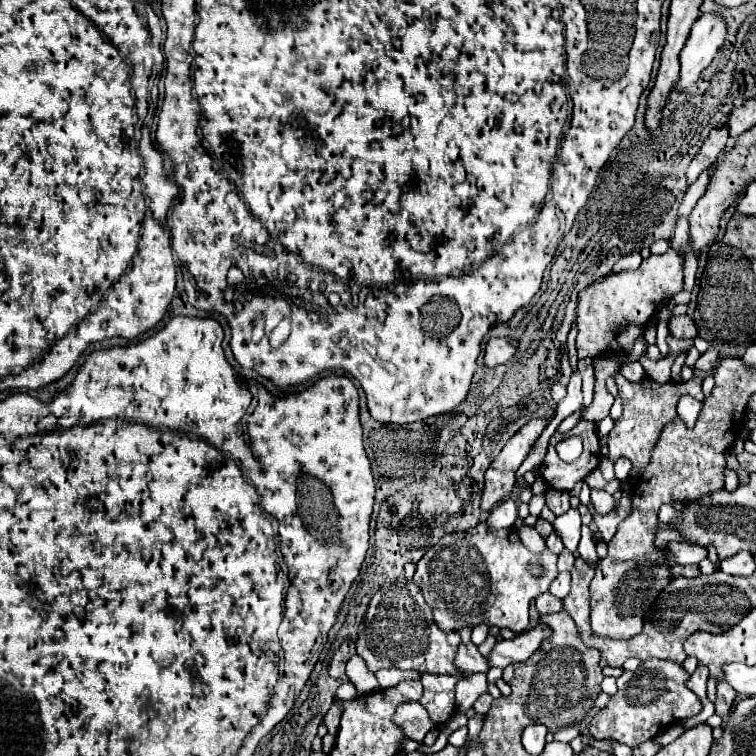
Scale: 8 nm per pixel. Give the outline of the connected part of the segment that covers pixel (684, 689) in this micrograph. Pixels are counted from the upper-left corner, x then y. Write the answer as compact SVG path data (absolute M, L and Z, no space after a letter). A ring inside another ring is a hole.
M660 658L640 662L640 668L636 672L624 670L624 674L618 678L618 692L602 710L594 714L590 722L588 730L592 738L616 738L618 742L636 748L642 742L660 734L666 726L700 714L702 704L698 696L686 686L688 678L690 674L684 670L684 666Z

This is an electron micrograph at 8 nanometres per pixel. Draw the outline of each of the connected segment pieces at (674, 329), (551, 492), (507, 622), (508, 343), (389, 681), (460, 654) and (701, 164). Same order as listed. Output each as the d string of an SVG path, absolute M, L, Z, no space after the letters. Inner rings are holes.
M688 314L672 316L668 322L668 330L674 338L696 338L696 334L698 334L696 324Z
M548 486L548 488L544 490L544 498L546 498L546 506L548 506L556 516L568 512L568 508L570 508L570 502L568 502L570 494L568 494L568 492L562 492L562 490L556 490L556 488L550 488L550 486Z
M480 522L466 532L440 538L440 542L418 562L414 582L422 588L426 602L432 606L440 630L460 630L464 626L474 628L480 622L488 622L490 626L510 628L520 634L530 622L530 602L548 592L552 580L558 576L556 560L558 556L548 548L542 554L530 552L520 542L514 528L492 530L488 524ZM528 564L542 566L544 576L534 578L526 568Z
M490 338L486 342L486 352L484 352L484 366L494 368L498 364L506 364L514 352L516 352L516 340L508 338Z
M388 668L388 670L378 670L376 672L376 678L378 678L378 684L382 690L386 688L392 688L396 686L400 680L404 678L410 678L410 680L420 680L420 672L414 672L414 670L398 670L398 668Z
M460 642L456 658L454 658L454 666L462 672L488 672L486 658L480 656L478 648L472 642L468 642L468 644Z
M714 128L714 130L708 134L708 138L706 138L704 144L702 144L702 148L698 150L698 154L694 156L694 160L690 162L690 166L688 166L688 170L686 170L686 180L688 180L690 184L696 182L696 178L700 176L702 170L710 168L710 166L716 162L718 154L724 150L726 142L728 142L728 130L726 130L726 128Z

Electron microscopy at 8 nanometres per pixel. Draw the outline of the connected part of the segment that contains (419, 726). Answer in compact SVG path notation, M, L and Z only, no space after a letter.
M402 702L396 708L396 712L392 716L392 722L402 728L406 738L416 740L416 742L422 742L426 732L434 728L426 710L418 702Z

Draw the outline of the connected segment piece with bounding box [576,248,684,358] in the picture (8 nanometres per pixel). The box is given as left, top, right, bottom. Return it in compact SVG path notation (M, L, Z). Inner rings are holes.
M668 248L664 254L642 260L640 268L610 274L578 296L578 358L596 358L604 350L628 350L636 338L644 334L644 324L650 316L662 308L662 300L672 298L684 286L684 256L676 248Z

